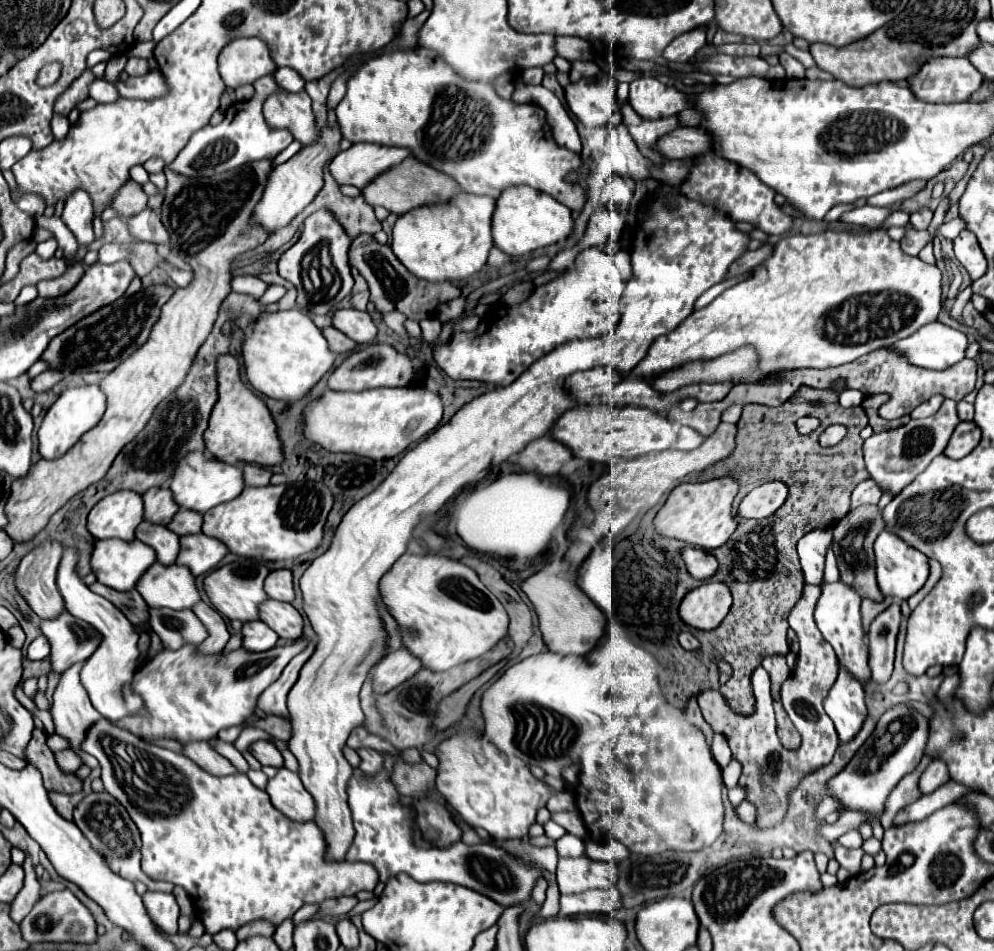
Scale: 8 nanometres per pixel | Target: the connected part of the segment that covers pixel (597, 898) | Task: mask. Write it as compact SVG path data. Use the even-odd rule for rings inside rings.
M617 884L607 888L591 888L581 894L561 894L559 897L559 916L577 916L577 914L615 914L621 904L621 894Z

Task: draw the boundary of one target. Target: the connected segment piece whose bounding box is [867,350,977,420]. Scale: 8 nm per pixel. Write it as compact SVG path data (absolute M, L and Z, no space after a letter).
M877 350L871 356L873 356L871 374L867 376L867 380L871 384L867 384L867 394L879 394L879 392L889 394L889 400L879 408L879 416L885 420L895 420L895 418L909 414L913 408L917 408L921 402L929 400L933 394L943 394L945 398L959 402L975 388L975 372L977 372L975 360L963 360L959 364L955 364L953 368L937 372L937 370L911 366L903 358L893 356L885 350Z

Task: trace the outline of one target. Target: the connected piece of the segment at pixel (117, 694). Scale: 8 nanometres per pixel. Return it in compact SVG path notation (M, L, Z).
M73 548L63 550L63 558L57 572L57 586L65 600L67 612L71 612L75 618L89 622L103 634L101 646L81 668L81 682L89 694L93 708L103 718L109 720L119 720L123 716L133 716L133 712L141 712L143 700L131 690L131 680L133 680L133 672L137 670L137 658L139 658L139 650L137 650L139 634L133 632L135 626L125 618L123 612L119 612L117 606L91 592L85 586L85 582L77 576L77 552Z

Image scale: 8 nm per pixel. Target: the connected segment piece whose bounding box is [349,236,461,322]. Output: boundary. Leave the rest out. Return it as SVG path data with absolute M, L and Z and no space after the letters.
M357 236L351 242L351 250L349 250L349 262L359 270L359 274L367 280L369 284L369 292L371 292L371 302L375 302L379 312L393 312L399 310L403 312L407 318L411 320L425 320L431 318L435 308L443 302L449 302L453 298L459 298L461 292L457 286L449 284L429 284L425 280L417 280L417 276L413 276L403 264L401 260L397 260L397 256L393 254L391 246L387 244L379 244L373 236Z

